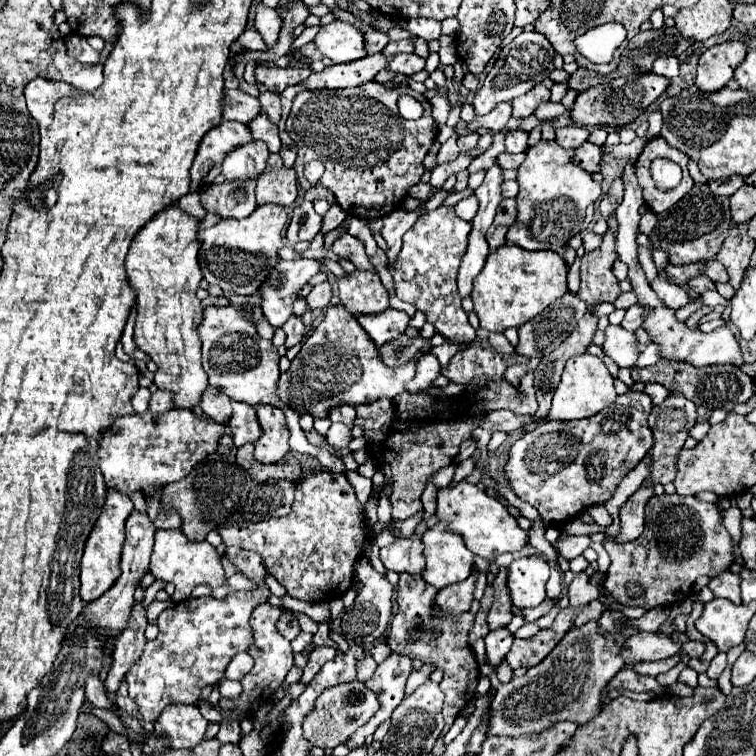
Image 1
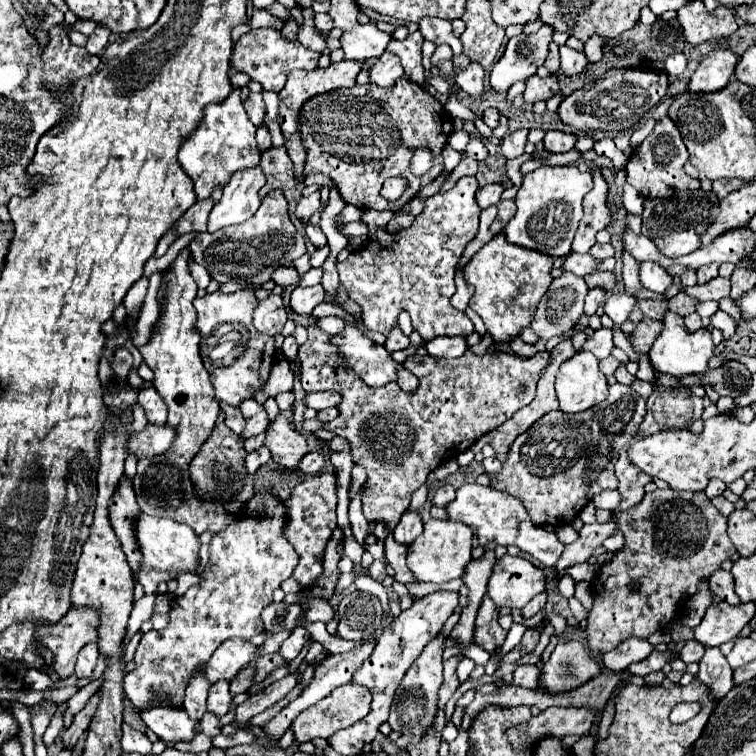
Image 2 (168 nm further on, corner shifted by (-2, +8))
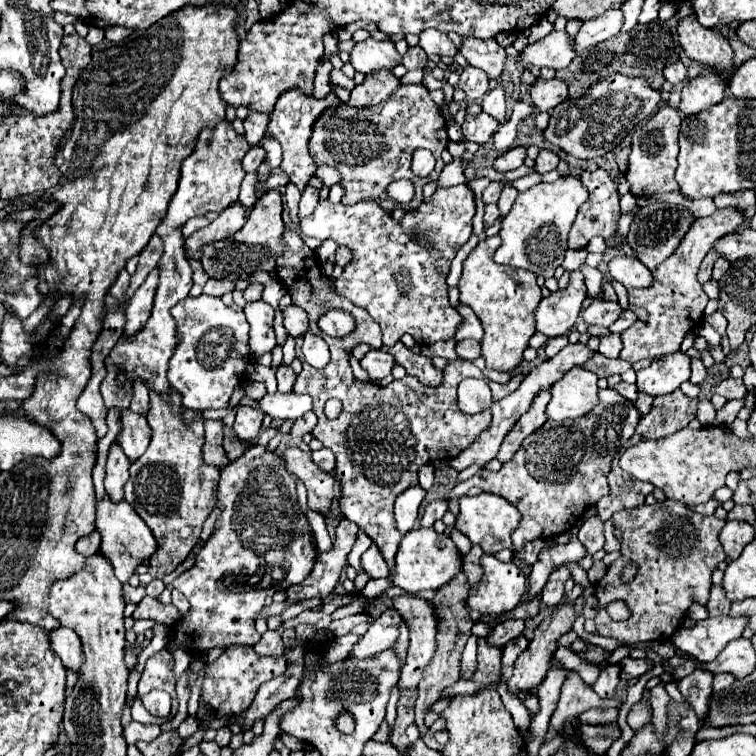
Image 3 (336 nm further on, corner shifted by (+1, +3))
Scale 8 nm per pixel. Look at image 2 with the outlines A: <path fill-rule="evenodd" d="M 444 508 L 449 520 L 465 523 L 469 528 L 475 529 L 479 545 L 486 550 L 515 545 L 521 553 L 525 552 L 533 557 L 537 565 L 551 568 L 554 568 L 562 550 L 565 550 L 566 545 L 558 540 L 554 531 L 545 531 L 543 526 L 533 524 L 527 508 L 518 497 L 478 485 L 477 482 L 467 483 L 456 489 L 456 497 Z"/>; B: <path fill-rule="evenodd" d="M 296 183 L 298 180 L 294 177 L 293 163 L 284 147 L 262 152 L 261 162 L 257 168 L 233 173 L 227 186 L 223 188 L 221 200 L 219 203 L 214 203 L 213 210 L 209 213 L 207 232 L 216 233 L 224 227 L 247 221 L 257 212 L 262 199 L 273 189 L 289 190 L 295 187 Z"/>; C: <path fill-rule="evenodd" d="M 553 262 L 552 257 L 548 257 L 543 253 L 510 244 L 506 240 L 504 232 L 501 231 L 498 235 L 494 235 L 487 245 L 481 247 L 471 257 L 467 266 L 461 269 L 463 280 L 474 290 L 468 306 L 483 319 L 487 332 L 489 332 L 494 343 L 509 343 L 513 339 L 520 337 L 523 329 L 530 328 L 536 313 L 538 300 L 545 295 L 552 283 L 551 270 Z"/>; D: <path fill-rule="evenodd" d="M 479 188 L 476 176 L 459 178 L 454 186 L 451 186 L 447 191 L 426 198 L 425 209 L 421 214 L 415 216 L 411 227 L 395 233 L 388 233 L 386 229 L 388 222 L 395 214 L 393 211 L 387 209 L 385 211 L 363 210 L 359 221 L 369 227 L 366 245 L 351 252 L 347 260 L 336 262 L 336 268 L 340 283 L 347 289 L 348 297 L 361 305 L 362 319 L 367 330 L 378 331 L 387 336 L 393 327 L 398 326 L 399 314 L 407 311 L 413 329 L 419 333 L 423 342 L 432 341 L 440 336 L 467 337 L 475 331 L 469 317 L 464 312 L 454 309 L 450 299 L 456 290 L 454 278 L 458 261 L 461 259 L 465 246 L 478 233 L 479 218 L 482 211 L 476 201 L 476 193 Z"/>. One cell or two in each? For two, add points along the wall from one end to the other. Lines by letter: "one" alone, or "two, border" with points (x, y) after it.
A: one
B: two, border (259, 164), (265, 179), (258, 191), (258, 197), (261, 200)
C: one
D: one

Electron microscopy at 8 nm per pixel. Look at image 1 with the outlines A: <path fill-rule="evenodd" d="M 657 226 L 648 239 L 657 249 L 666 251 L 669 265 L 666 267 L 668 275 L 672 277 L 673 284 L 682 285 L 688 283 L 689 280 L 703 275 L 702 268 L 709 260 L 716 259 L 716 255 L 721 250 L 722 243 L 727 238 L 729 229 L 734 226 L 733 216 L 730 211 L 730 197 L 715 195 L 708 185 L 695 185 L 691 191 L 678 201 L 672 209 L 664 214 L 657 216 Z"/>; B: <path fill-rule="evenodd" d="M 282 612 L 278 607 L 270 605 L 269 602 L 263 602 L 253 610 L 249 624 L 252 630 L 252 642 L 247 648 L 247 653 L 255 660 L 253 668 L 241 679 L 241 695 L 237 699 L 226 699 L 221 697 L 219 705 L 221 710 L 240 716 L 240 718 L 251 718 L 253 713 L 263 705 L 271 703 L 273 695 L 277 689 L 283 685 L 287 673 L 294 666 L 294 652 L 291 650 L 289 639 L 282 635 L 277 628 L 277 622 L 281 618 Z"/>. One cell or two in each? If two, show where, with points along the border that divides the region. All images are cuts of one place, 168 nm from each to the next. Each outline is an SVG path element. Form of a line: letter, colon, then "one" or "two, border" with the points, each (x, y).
A: two, border (704, 263), (698, 261), (684, 265), (669, 264)
B: one

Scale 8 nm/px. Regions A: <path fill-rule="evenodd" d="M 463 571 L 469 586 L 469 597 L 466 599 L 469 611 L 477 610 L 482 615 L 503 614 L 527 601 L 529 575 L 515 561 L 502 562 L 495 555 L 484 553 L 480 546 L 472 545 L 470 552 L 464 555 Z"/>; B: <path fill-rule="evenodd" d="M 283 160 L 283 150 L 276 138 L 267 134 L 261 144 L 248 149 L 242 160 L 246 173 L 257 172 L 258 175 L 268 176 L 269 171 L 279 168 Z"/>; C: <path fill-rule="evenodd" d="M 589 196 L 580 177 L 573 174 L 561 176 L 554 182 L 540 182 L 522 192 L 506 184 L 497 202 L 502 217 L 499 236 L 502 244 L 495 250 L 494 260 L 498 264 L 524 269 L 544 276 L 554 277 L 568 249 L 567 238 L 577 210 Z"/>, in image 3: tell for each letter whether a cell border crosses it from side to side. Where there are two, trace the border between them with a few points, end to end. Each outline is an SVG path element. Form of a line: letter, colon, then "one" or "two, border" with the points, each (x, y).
A: two, border (485, 553), (480, 559), (482, 575), (477, 583), (469, 589)
B: two, border (261, 144), (265, 155), (257, 171)
C: two, border (519, 192), (511, 203), (511, 208), (502, 217)

